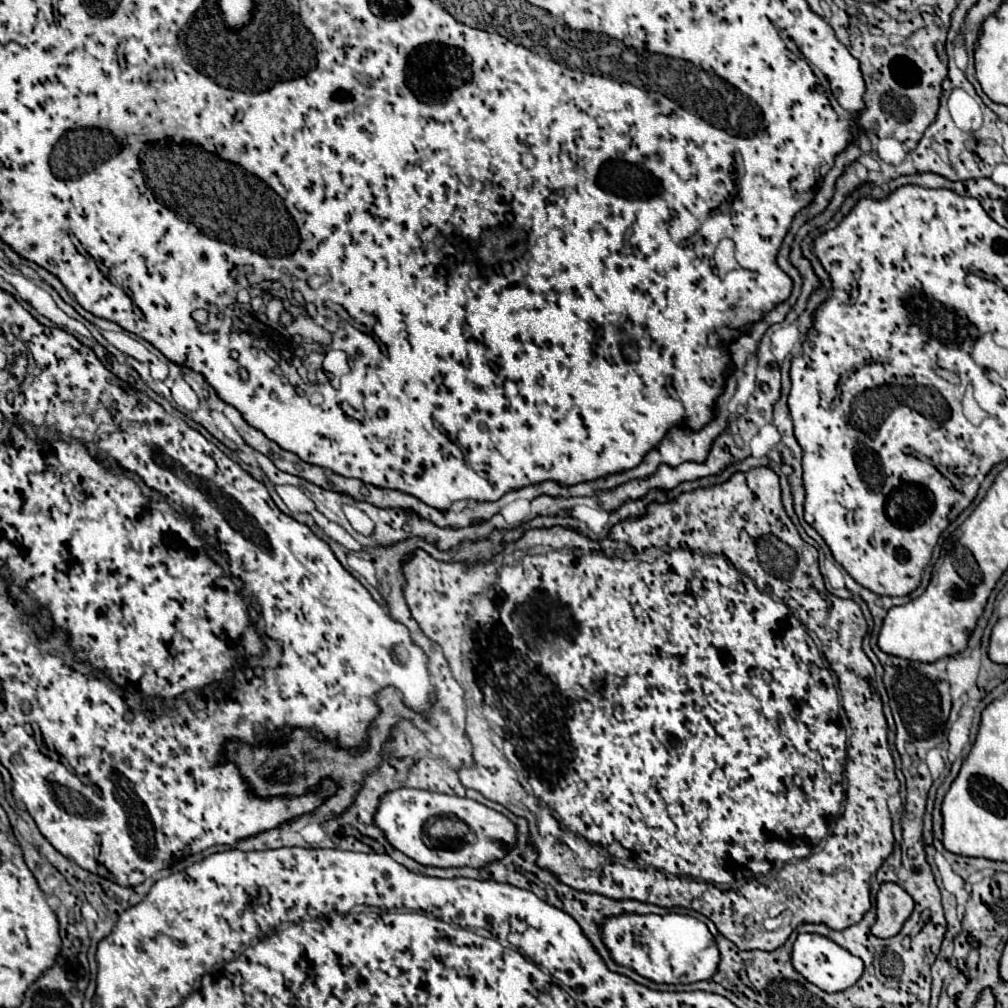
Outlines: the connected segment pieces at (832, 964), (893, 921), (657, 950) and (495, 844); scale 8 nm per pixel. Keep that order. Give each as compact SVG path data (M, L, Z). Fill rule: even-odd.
M798 934L794 942L794 952L792 952L792 966L798 974L802 974L806 980L810 980L814 986L822 988L824 992L844 992L846 988L854 986L864 970L864 964L860 958L852 956L848 950L840 948L832 940L818 936L818 934Z
M886 882L876 896L876 922L872 934L876 938L890 938L902 930L902 924L910 918L914 900L898 884Z
M620 914L602 922L602 942L614 962L628 966L640 976L664 984L690 984L708 980L718 968L718 946L708 926L682 914Z
M398 788L382 794L378 810L374 814L374 826L380 828L386 840L402 854L410 856L412 860L424 866L440 866L440 868L448 866L482 868L492 860L500 860L516 842L516 828L504 814L490 810L488 806L482 806L470 798L448 796L418 788ZM452 816L458 820L458 828L430 828L432 822L436 822L438 818L452 818ZM444 830L446 830L446 846L434 846L444 844L442 842Z

